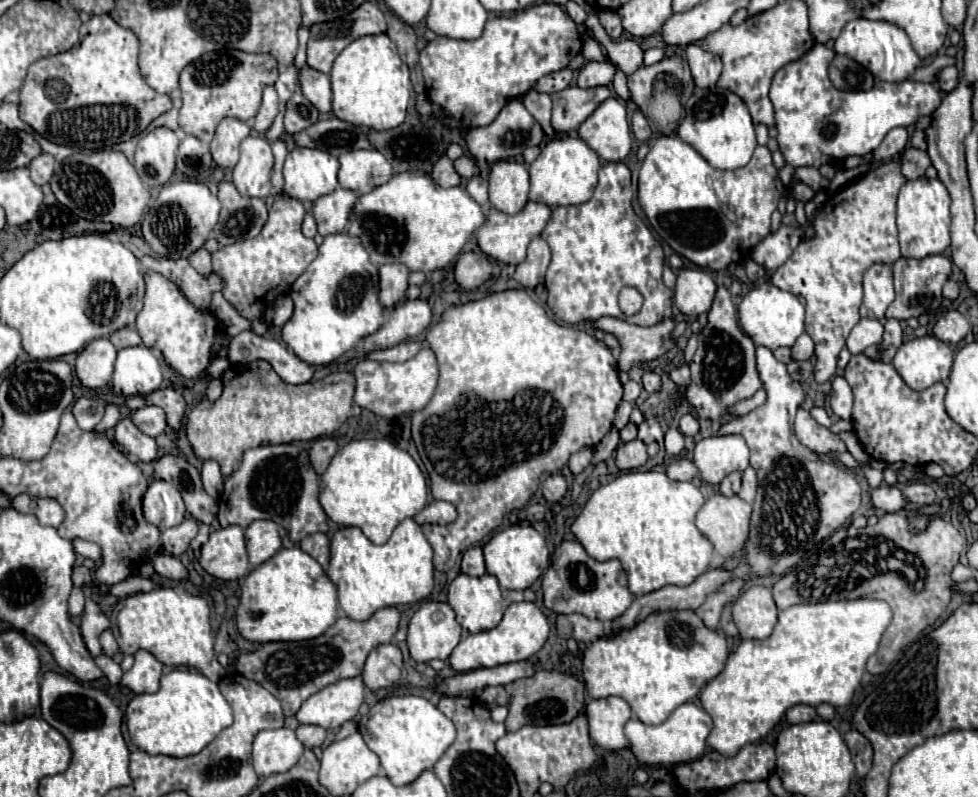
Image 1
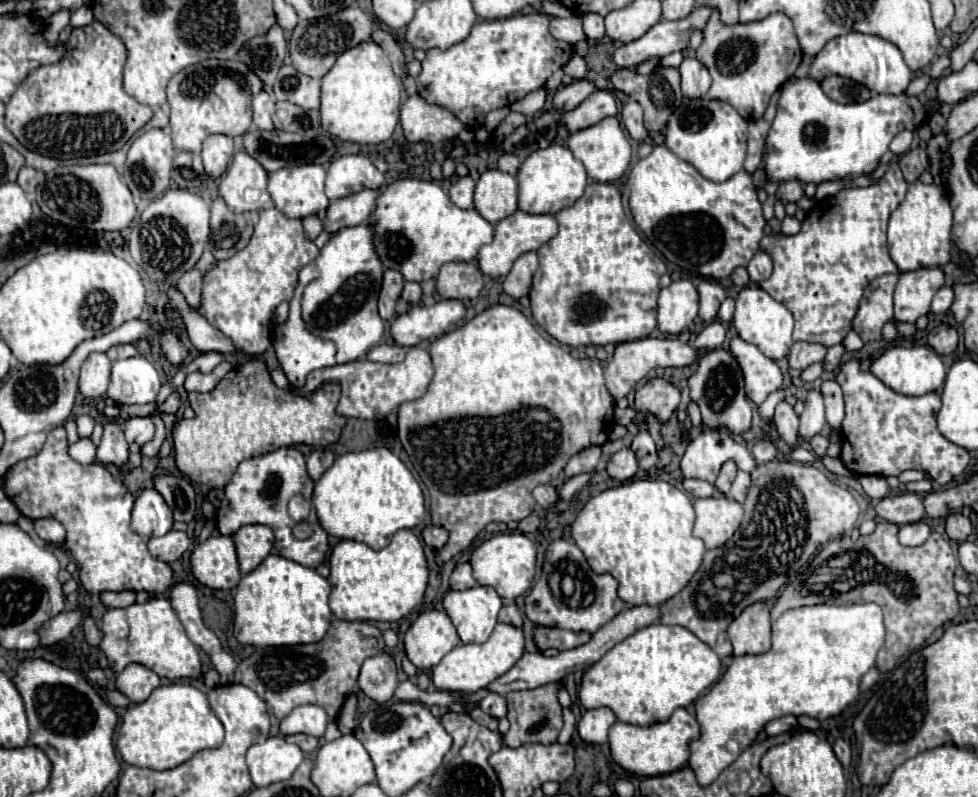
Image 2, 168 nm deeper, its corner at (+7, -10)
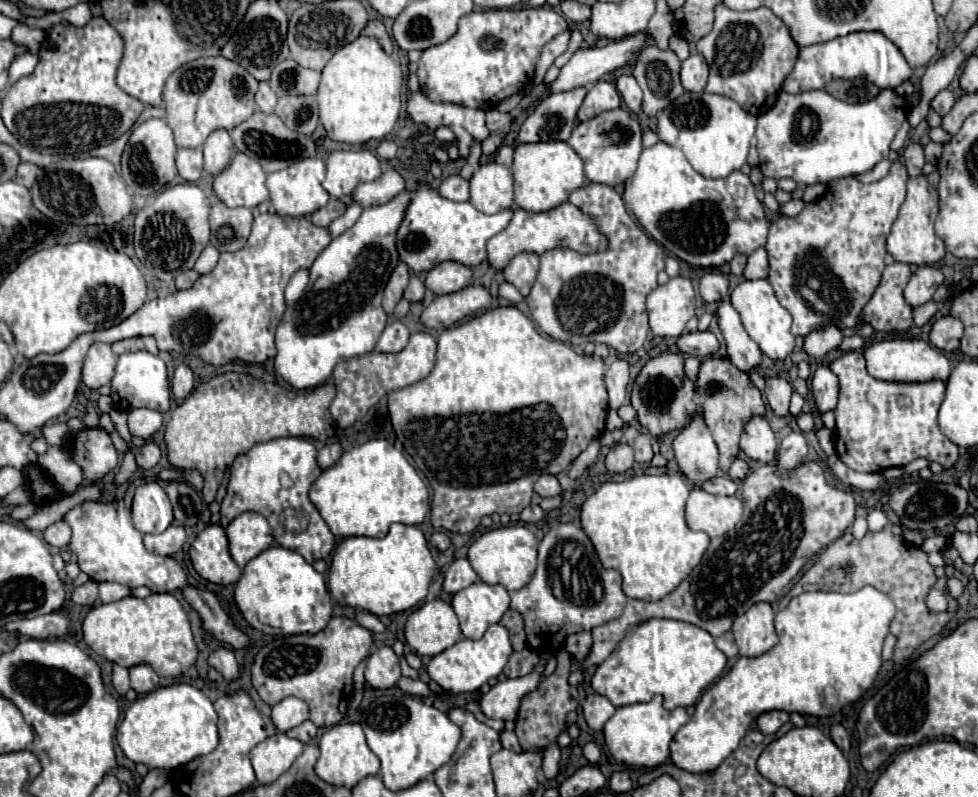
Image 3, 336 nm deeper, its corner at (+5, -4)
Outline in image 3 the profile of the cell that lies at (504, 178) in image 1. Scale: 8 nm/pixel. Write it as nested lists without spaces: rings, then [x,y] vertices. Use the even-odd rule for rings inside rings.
[[[488,162],[470,178],[470,204],[484,214],[496,214],[514,202],[510,168]]]

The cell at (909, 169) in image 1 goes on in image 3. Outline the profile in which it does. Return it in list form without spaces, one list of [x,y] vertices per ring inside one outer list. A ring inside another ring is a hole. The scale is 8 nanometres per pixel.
[[[908,144],[904,148],[904,156],[902,158],[904,158],[904,166],[906,166],[910,176],[922,174],[922,166],[926,164],[926,160],[924,160],[924,150],[922,150],[920,144]]]

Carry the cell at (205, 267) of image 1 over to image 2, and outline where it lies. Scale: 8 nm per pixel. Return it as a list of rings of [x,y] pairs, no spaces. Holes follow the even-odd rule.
[[[196,268],[188,270],[188,272],[176,282],[176,286],[178,286],[178,290],[186,296],[188,304],[190,304],[192,308],[200,308],[200,306],[202,306],[202,274],[200,274]]]

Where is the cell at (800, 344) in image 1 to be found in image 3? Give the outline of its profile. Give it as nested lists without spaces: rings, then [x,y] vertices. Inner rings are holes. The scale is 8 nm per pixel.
[[[826,326],[826,328],[818,328],[814,332],[810,332],[806,336],[806,342],[804,342],[804,350],[814,356],[814,358],[822,358],[826,356],[828,352],[836,350],[842,342],[842,330],[836,328],[836,326]]]

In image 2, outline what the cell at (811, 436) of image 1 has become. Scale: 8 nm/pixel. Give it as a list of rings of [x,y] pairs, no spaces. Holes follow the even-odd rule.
[[[780,402],[776,406],[776,414],[774,414],[772,420],[776,424],[780,440],[786,446],[796,448],[800,444],[800,432],[798,432],[798,416],[796,416],[794,408],[788,402]]]

